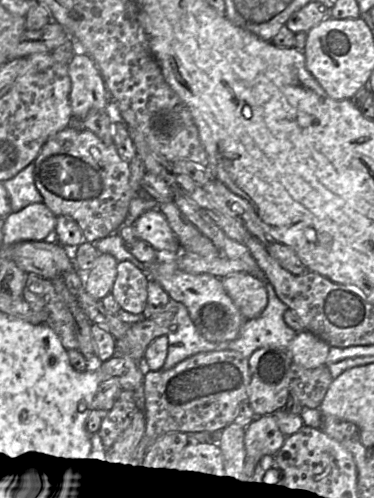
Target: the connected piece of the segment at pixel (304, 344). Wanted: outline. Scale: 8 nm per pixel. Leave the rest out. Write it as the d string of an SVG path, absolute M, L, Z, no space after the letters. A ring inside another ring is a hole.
M309 331L296 333L287 348L293 363L306 369L325 366L330 346Z

